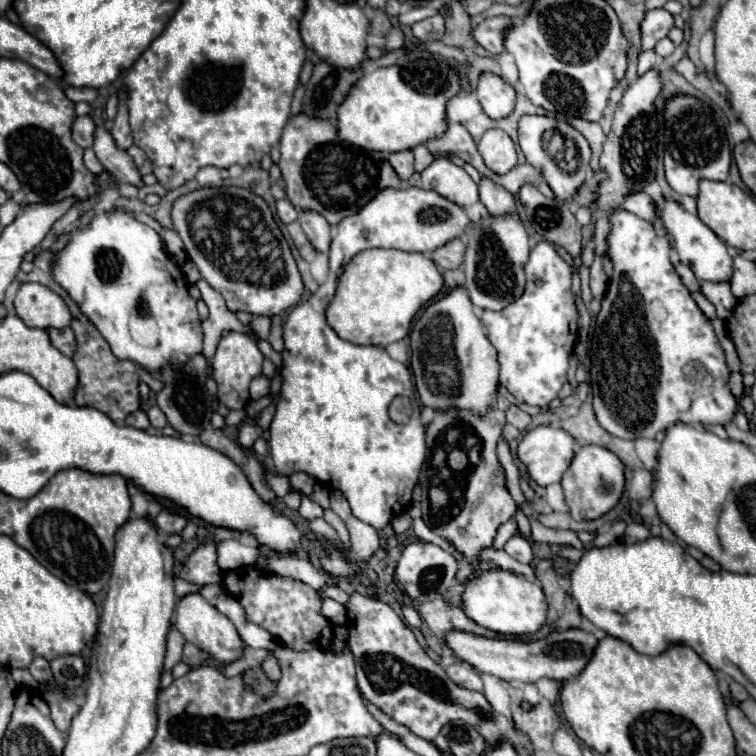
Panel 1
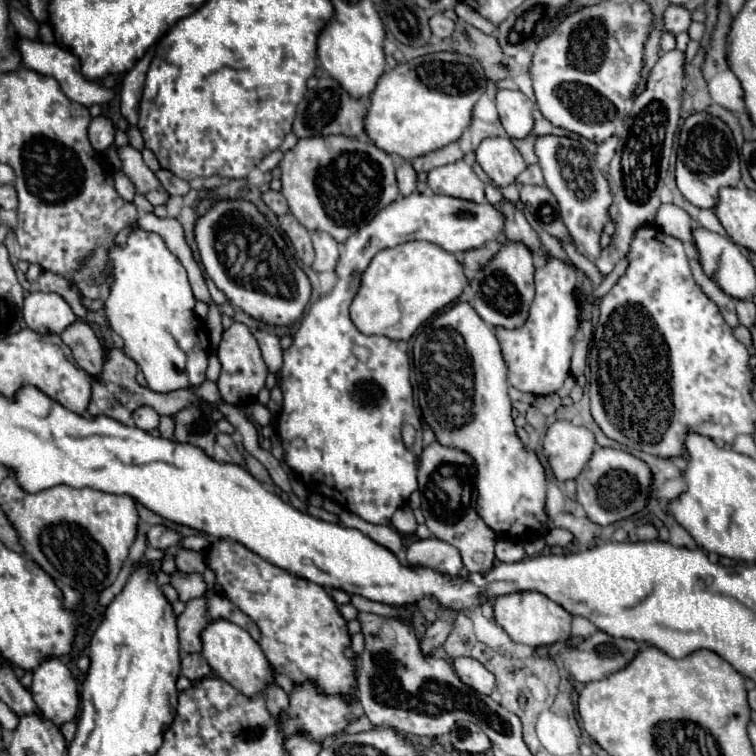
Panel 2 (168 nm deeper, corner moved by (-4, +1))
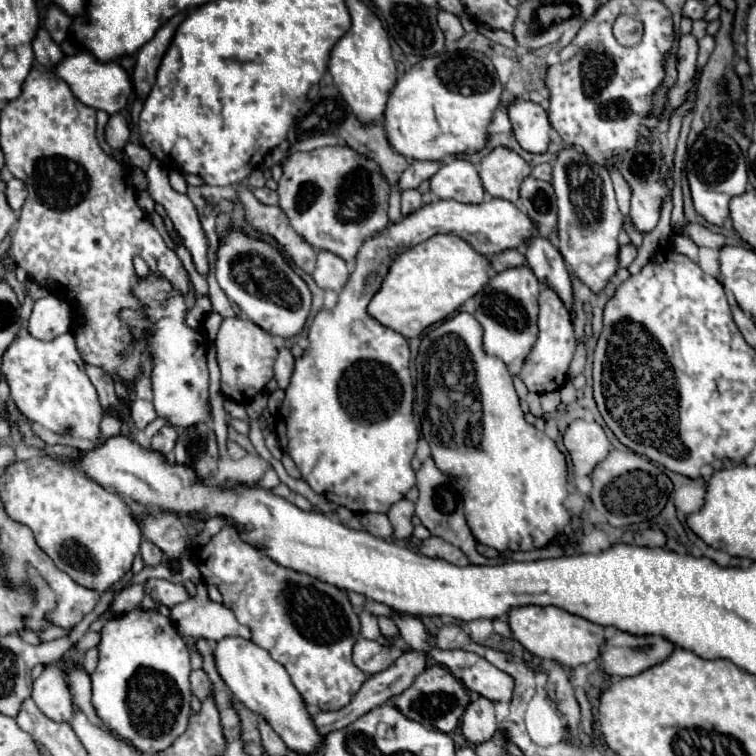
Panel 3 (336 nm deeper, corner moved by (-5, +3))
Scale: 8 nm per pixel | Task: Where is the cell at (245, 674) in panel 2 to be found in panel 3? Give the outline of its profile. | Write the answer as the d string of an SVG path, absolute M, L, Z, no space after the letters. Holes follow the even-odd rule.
M225 637L215 647L215 663L221 679L225 681L233 697L241 701L247 709L251 709L257 717L265 719L283 739L289 751L295 751L299 755L315 755L319 751L319 747L323 745L323 735L315 727L303 697L291 683L285 667L273 661L265 649L241 637Z

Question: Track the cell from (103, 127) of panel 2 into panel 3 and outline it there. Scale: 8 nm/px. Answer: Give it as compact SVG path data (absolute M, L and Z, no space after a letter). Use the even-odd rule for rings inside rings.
M111 115L109 123L105 127L105 141L109 143L111 149L123 149L129 141L131 135L131 127L129 121L123 115Z

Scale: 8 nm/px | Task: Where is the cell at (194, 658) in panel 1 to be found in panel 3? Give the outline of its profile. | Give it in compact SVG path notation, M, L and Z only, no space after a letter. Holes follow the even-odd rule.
M203 669L191 673L191 689L193 689L193 695L199 701L205 701L207 699L207 695L211 691L211 683L209 683L209 679L207 679L207 675L205 675Z

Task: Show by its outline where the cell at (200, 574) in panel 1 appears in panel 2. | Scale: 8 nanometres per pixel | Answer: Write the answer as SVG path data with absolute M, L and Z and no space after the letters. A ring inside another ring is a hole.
M174 573L172 585L180 593L180 601L190 601L206 593L206 581L202 573Z

